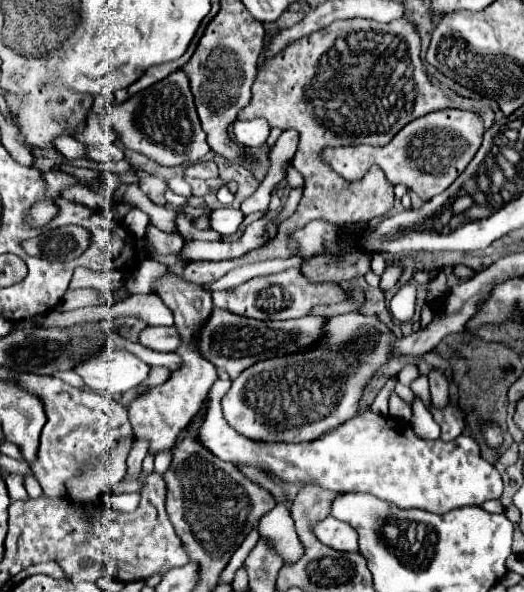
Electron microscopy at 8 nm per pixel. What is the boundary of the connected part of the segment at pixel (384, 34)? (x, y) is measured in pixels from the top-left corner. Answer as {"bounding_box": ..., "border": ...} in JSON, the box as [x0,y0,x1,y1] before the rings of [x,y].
{"bounding_box":[181,18,495,284],"border":[[[349,18],[333,22],[315,34],[307,34],[305,38],[299,38],[299,42],[291,42],[291,46],[283,48],[275,58],[261,60],[251,90],[251,101],[237,118],[264,118],[269,126],[281,130],[293,128],[299,132],[299,150],[293,158],[293,166],[305,178],[303,198],[295,214],[283,224],[279,238],[265,246],[265,250],[253,250],[239,260],[197,260],[185,268],[181,278],[193,284],[207,284],[219,280],[231,268],[241,264],[269,258],[291,258],[295,256],[295,242],[289,238],[289,232],[293,234],[295,230],[301,230],[311,220],[325,220],[341,226],[385,216],[393,208],[395,196],[393,184],[385,178],[379,166],[371,166],[371,176],[365,176],[359,182],[349,182],[323,164],[321,152],[329,146],[385,146],[411,120],[443,108],[479,112],[485,120],[485,128],[491,128],[495,118],[493,110],[481,100],[459,96],[449,86],[435,84],[421,62],[419,50],[421,40],[417,26],[407,18],[389,24]]]}

